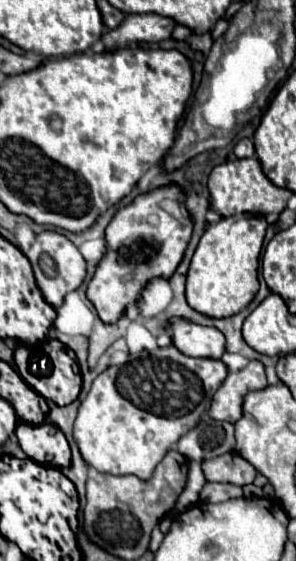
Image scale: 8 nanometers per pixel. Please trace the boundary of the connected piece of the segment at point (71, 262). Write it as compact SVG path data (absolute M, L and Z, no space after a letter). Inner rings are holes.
M47 229L47 231L35 235L35 243L29 247L25 257L31 261L37 287L41 289L45 301L51 303L53 307L59 307L63 297L69 291L77 289L85 279L85 259L81 257L79 249L63 233Z

